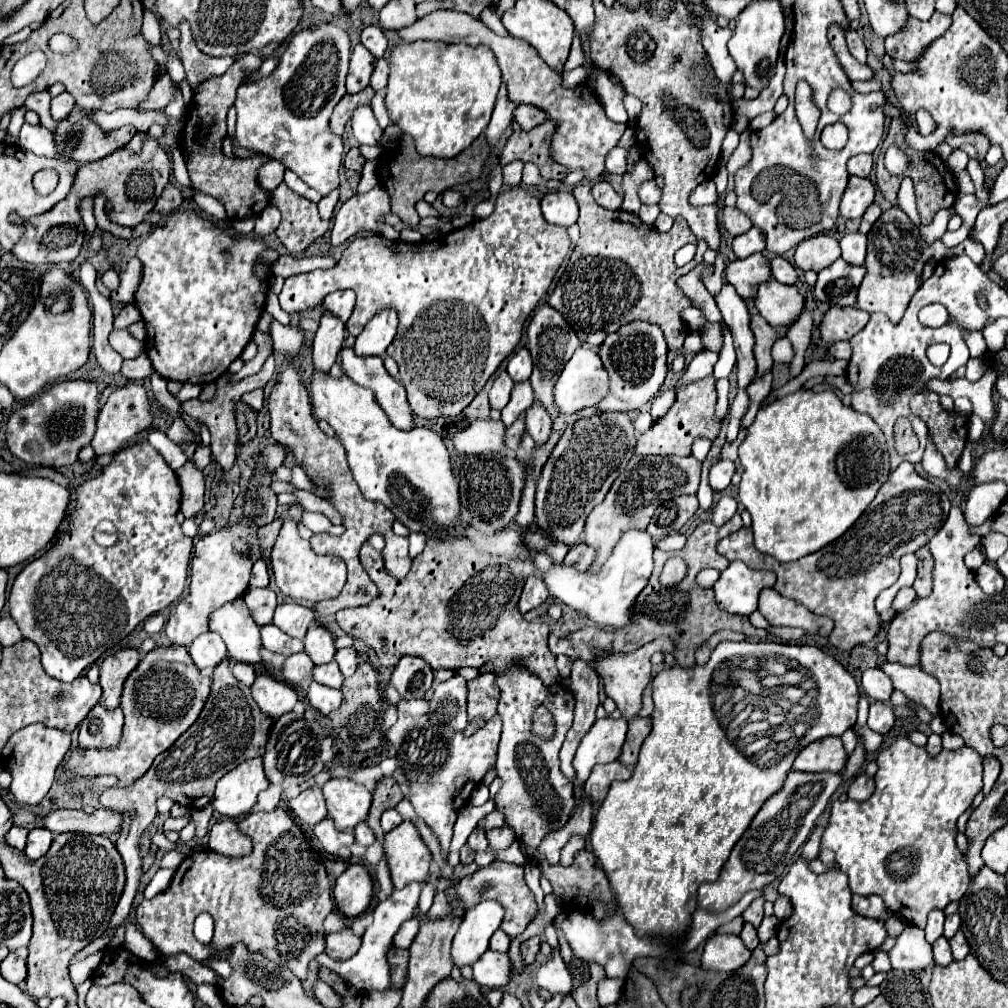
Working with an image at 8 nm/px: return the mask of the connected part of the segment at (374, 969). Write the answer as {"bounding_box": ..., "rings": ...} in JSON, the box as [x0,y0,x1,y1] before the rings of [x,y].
{"bounding_box":[315,882,421,992],"rings":[[[417,882],[405,886],[403,890],[393,890],[393,894],[387,900],[383,900],[373,910],[373,922],[365,930],[363,944],[361,944],[359,952],[353,958],[349,958],[345,962],[335,962],[327,954],[319,954],[315,960],[321,966],[327,966],[333,972],[337,972],[339,976],[343,976],[357,992],[383,992],[383,990],[391,990],[391,972],[389,972],[387,954],[393,948],[393,936],[397,934],[401,924],[413,918],[413,912],[417,908],[417,900],[419,900],[419,892],[421,892],[421,886]]]}

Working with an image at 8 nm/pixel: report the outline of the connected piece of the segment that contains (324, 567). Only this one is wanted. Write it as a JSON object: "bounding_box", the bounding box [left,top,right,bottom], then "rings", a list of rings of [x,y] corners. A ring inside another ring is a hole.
{"bounding_box":[271,520,347,604],"rings":[[[285,520],[279,538],[271,550],[271,566],[275,572],[275,582],[281,592],[293,600],[309,600],[313,604],[329,598],[337,598],[347,580],[347,568],[337,556],[319,556],[311,550],[309,542],[297,534],[295,520]]]}

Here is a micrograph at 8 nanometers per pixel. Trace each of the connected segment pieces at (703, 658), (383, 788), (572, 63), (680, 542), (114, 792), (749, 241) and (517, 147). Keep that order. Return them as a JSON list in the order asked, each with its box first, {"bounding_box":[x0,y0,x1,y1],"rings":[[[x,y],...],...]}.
[{"bounding_box":[695,630,745,664],"rings":[[[723,630],[723,632],[715,632],[707,642],[703,642],[697,652],[695,652],[695,660],[697,664],[705,664],[713,652],[713,648],[723,642],[723,640],[745,640],[743,634],[737,634],[737,632],[731,632],[731,630]]]},{"bounding_box":[367,778,401,844],"rings":[[[383,778],[379,784],[377,784],[377,788],[375,788],[375,792],[373,792],[373,806],[371,806],[371,810],[369,810],[369,816],[367,816],[367,824],[369,824],[369,828],[375,832],[375,836],[377,836],[377,842],[379,844],[383,844],[383,830],[381,830],[381,826],[379,826],[379,818],[381,818],[381,814],[385,812],[385,810],[389,810],[389,808],[395,808],[399,802],[401,802],[401,790],[399,790],[399,784],[395,782],[395,778]]]},{"bounding_box":[557,30,585,74],"rings":[[[574,30],[574,37],[571,46],[571,52],[569,52],[569,58],[567,58],[567,62],[563,64],[563,68],[561,70],[557,70],[559,74],[563,74],[563,72],[567,72],[567,70],[573,70],[573,68],[577,68],[577,66],[583,66],[585,64],[585,54],[583,54],[583,46],[581,46],[581,42],[579,42],[579,33],[577,30]]]},{"bounding_box":[657,534,687,552],"rings":[[[675,534],[675,536],[667,536],[667,538],[659,540],[657,548],[667,550],[667,552],[677,552],[677,550],[681,550],[685,546],[685,542],[687,542],[687,538],[683,534]]]},{"bounding_box":[101,658,273,932],"rings":[[[225,658],[213,674],[213,686],[211,686],[211,696],[205,702],[205,708],[201,710],[201,716],[197,722],[163,754],[155,758],[151,768],[145,772],[143,778],[135,780],[133,784],[121,788],[107,788],[101,794],[101,806],[117,810],[117,812],[127,812],[133,814],[131,820],[125,820],[125,826],[121,830],[119,840],[115,842],[123,862],[125,862],[125,874],[127,882],[121,894],[121,900],[111,916],[109,930],[113,932],[117,926],[121,926],[131,910],[133,898],[137,894],[139,880],[143,876],[143,858],[139,850],[139,838],[153,822],[157,814],[157,798],[159,796],[169,796],[181,806],[187,806],[191,810],[205,808],[213,800],[215,784],[219,778],[223,778],[229,770],[237,768],[241,762],[263,756],[263,746],[267,744],[267,734],[273,724],[273,718],[261,712],[261,708],[255,704],[249,688],[235,680],[235,676],[229,670],[229,660]]]},{"bounding_box":[733,228,765,258],"rings":[[[751,228],[749,232],[737,236],[733,240],[733,252],[737,258],[747,258],[755,252],[763,252],[765,250],[765,234],[759,228]]]},{"bounding_box":[501,120,569,180],"rings":[[[547,120],[545,124],[529,132],[513,132],[501,154],[501,164],[513,162],[513,160],[535,162],[545,180],[551,180],[551,178],[563,180],[569,174],[569,168],[563,168],[563,164],[551,160],[551,154],[549,154],[551,132],[555,132],[553,120]]]}]

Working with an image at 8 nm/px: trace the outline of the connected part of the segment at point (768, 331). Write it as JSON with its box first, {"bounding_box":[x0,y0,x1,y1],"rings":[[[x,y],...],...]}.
{"bounding_box":[751,314,789,378],"rings":[[[751,314],[751,330],[753,330],[753,334],[755,334],[755,348],[753,348],[753,352],[755,352],[755,360],[757,360],[757,372],[755,372],[755,378],[761,378],[763,374],[767,374],[767,372],[771,370],[771,366],[773,366],[771,346],[773,346],[773,342],[775,342],[777,338],[785,336],[785,330],[787,330],[787,328],[789,328],[789,326],[785,326],[785,328],[773,328],[773,326],[769,326],[759,314]]]}

